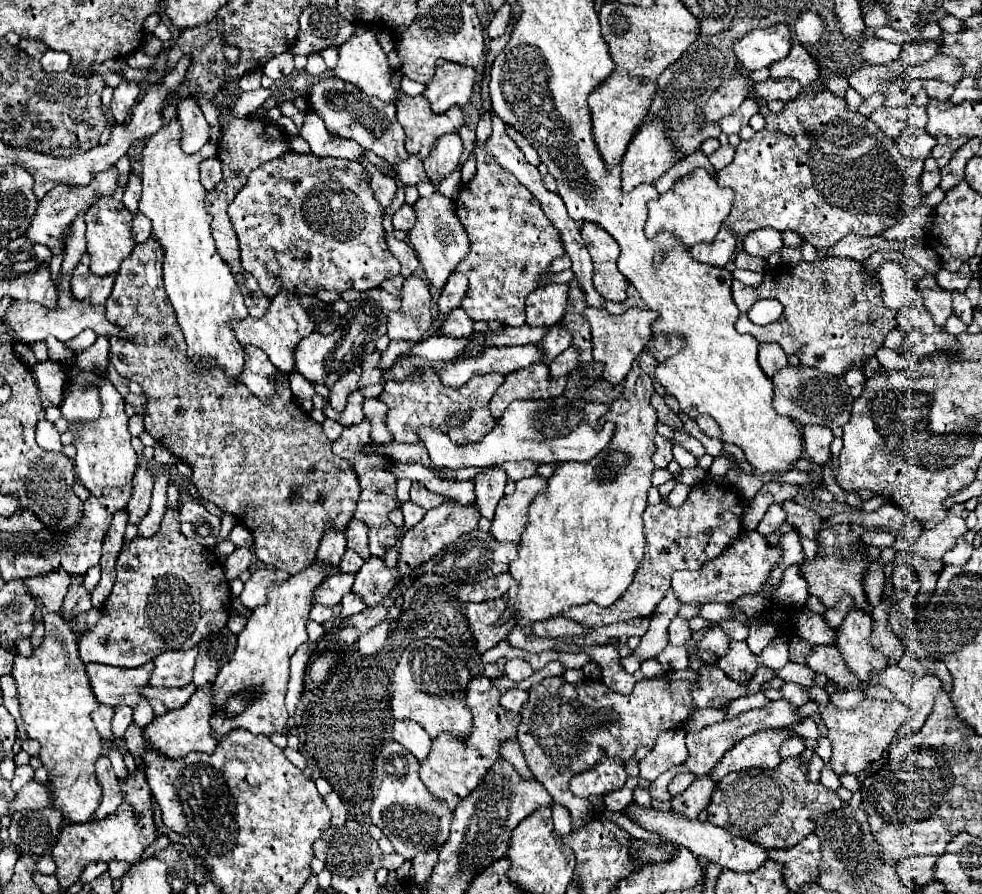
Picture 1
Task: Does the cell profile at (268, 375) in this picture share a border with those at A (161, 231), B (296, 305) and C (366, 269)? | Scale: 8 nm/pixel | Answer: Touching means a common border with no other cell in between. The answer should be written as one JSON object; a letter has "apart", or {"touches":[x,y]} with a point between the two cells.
{"A":{"touches":[244,362]},"B":{"touches":[264,353]},"C":"apart"}

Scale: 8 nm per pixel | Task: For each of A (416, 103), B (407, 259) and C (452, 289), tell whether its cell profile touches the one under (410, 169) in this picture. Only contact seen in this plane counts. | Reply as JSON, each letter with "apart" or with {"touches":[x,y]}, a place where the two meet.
{"A":{"touches":[417,157]},"B":"apart","C":"apart"}

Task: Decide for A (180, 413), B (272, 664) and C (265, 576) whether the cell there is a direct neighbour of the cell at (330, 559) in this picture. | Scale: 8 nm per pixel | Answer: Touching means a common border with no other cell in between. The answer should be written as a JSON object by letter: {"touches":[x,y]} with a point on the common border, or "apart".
{"A":{"touches":[322,537]},"B":{"touches":[324,564]},"C":"apart"}

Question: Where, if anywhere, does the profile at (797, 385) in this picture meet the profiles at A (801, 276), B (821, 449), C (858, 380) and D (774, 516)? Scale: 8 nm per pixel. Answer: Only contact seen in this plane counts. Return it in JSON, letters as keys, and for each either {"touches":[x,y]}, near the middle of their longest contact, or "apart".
{"A":{"touches":[821,371]},"B":{"touches":[818,424]},"C":{"touches":[848,387]},"D":"apart"}

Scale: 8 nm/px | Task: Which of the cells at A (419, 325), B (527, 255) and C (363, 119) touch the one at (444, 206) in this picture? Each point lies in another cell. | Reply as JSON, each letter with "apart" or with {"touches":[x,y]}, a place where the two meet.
{"A":{"touches":[425,278]},"B":{"touches":[466,233]},"C":"apart"}

